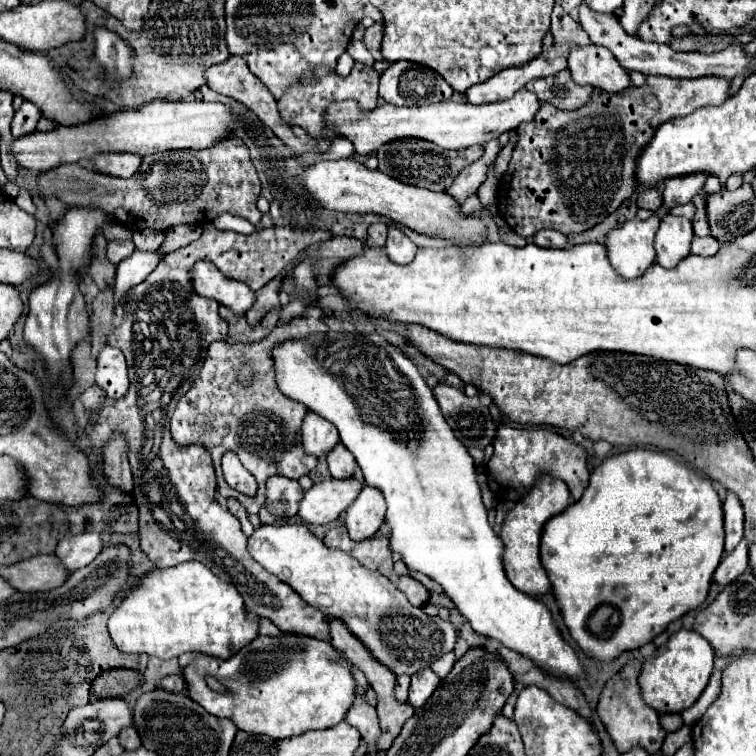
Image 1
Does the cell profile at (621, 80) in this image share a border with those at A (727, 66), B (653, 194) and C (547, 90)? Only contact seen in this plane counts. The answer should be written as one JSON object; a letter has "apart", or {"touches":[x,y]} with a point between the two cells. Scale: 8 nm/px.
{"A":{"touches":[613,55]},"B":"apart","C":{"touches":[576,82]}}

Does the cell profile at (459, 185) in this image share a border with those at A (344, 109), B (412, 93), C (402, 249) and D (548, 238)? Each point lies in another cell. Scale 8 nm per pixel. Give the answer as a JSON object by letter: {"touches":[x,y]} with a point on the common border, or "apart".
{"A":{"touches":[490,140]},"B":"apart","C":"apart","D":"apart"}

